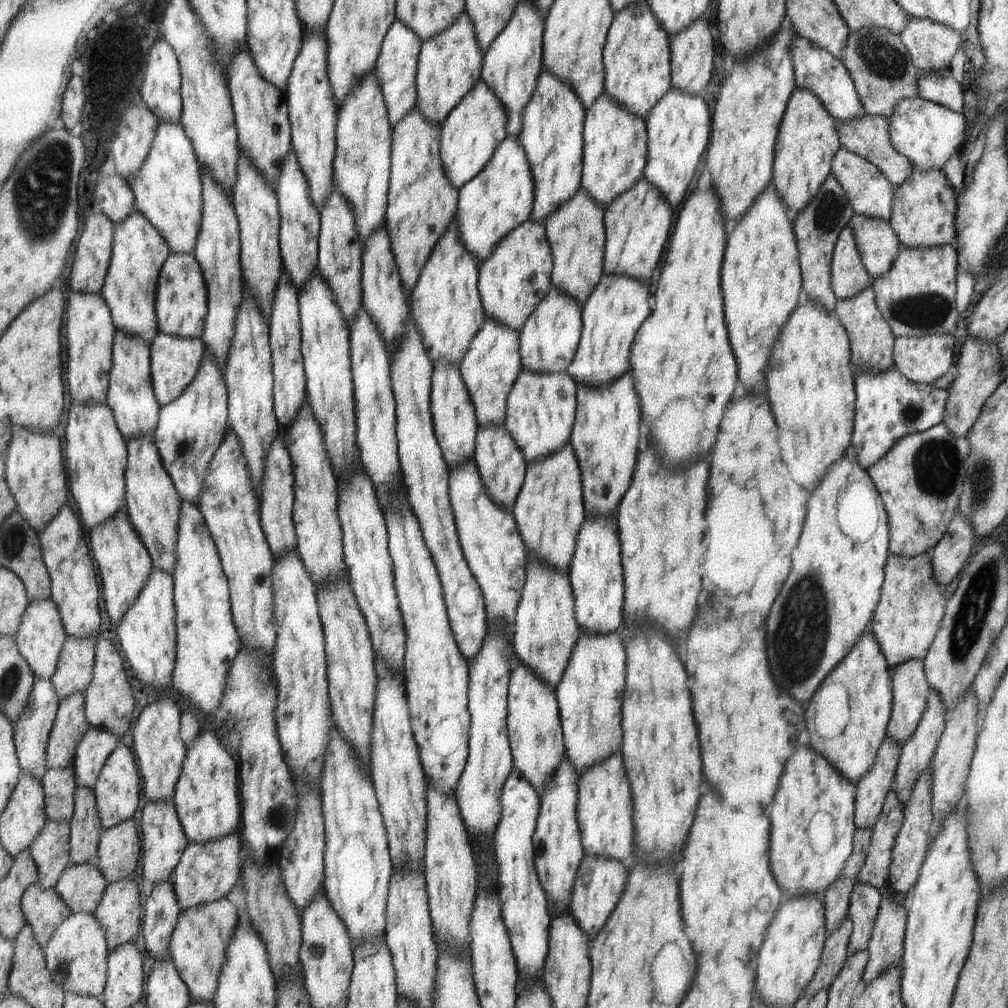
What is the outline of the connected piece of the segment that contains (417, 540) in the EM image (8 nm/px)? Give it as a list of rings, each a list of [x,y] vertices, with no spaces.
[[[404,483],[398,498],[385,511],[390,532],[390,553],[394,558],[395,584],[400,609],[406,622],[407,646],[405,686],[410,704],[412,727],[419,747],[420,759],[426,778],[431,785],[444,793],[457,792],[462,774],[470,758],[470,664],[459,650],[449,617],[442,580],[435,566],[434,556],[427,546],[423,531],[410,507]]]

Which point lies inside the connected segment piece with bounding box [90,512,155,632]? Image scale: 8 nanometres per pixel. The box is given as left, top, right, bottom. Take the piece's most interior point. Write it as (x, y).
(125, 566)

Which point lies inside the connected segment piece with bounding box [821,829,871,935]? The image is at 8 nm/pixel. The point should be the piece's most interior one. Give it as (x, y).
(835, 901)

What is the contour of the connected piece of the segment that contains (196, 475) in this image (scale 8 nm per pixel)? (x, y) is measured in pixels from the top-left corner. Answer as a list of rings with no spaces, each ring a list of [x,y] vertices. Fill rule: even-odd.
[[[208,351],[190,387],[174,403],[161,408],[154,441],[162,456],[163,466],[174,480],[182,500],[199,506],[206,476],[226,439],[230,422],[224,372],[215,364],[214,357]]]

